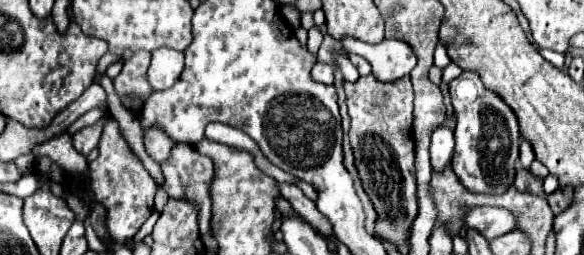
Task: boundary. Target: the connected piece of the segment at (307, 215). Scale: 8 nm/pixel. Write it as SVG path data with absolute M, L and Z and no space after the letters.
M277 183L280 194L287 199L292 208L300 214L305 221L320 231L325 238L335 236L330 222L316 207L316 203L307 198L296 185Z

